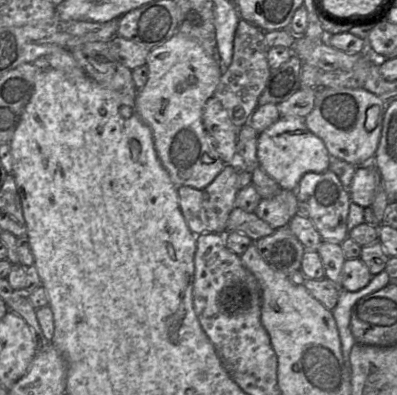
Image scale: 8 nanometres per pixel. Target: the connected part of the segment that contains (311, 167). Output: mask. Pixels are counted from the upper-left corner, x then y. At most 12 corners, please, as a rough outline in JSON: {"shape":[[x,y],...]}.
{"shape":[[280,117],[258,135],[260,167],[282,189],[330,168],[304,118]]}

